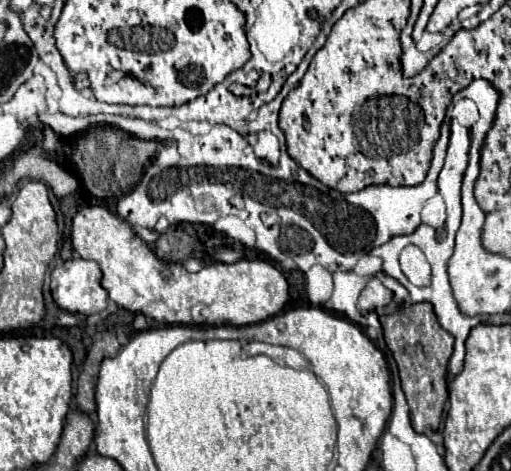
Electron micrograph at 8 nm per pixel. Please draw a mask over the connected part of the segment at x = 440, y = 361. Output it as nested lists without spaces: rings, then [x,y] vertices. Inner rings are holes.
[[[428,302],[412,304],[394,314],[382,316],[380,322],[384,328],[386,344],[392,350],[392,356],[398,364],[402,390],[410,406],[412,426],[418,434],[432,436],[442,422],[444,404],[448,400],[446,366],[453,352],[454,338],[438,324],[434,310],[430,314]]]

